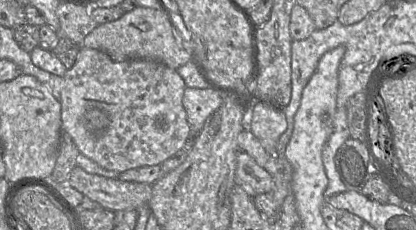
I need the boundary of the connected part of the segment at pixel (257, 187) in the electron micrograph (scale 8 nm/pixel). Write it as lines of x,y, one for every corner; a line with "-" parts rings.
239,150
236,156
235,184
252,196
273,190
272,175
246,152

